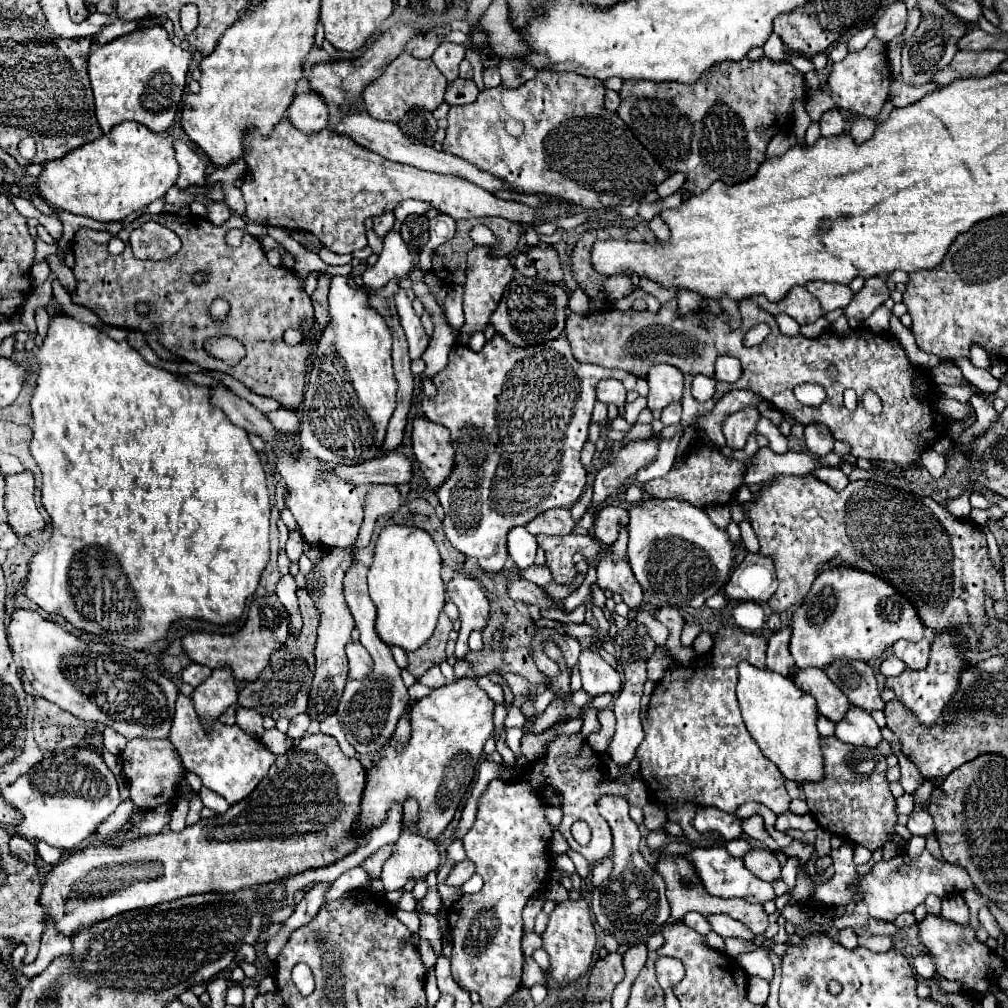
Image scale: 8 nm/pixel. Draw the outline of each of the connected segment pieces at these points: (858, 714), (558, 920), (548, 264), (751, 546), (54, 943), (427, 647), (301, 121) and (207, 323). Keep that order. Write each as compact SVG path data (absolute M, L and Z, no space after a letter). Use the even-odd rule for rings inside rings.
M851 706L841 722L837 722L835 736L853 746L877 748L883 742L881 730L867 710Z
M579 898L575 902L565 900L565 902L557 904L549 916L549 926L541 938L543 938L543 950L551 958L551 968L549 968L551 978L559 984L575 982L581 974L587 972L595 946L597 946L597 936L595 936L595 928L591 922L589 904L583 898Z
M547 246L547 248L531 248L527 252L529 256L529 262L537 268L537 276L543 278L545 282L553 282L553 284L559 284L561 278L563 278L563 270L561 270L561 264L559 264L559 256L557 252Z
M745 518L740 523L741 540L748 552L757 552L759 550L759 542L750 522L747 520Z
M47 926L47 930L43 932L41 938L41 950L37 960L31 966L22 965L20 953L14 953L11 956L11 965L19 969L25 976L33 978L37 974L41 974L55 956L61 954L71 954L71 938L65 938L65 934L57 934L57 930L53 930L53 926Z
M441 612L435 634L431 636L431 640L427 644L423 644L419 650L407 654L409 656L409 672L415 678L421 678L427 668L445 660L445 646L447 646L451 630L453 630L451 620L447 618L445 612Z
M303 92L295 96L289 106L291 124L303 134L315 134L327 128L327 106L325 100L313 92Z
M157 214L147 216L147 220L155 220L179 234L183 242L181 250L163 262L139 260L131 252L131 226L127 226L117 234L125 242L125 252L113 256L107 252L107 242L111 240L109 232L81 228L73 238L73 274L77 278L77 292L71 296L73 302L93 310L107 326L139 332L157 330L161 346L171 354L207 370L225 372L255 394L275 398L283 408L297 408L303 402L311 334L303 334L301 344L287 346L283 342L283 332L287 328L299 328L303 322L311 322L313 306L305 290L299 288L295 274L283 266L269 266L259 240L251 234L243 236L243 246L239 248L225 244L227 230L245 228L245 220L239 214L233 214L221 226L215 226L197 214L183 214L183 220L175 214ZM197 270L209 274L209 280L203 286L193 284L191 280ZM217 296L231 304L231 312L223 322L213 322L207 314L207 304ZM137 302L149 304L151 310L147 316L135 312ZM225 334L241 340L247 350L247 356L237 366L227 366L221 360L215 360L203 348L205 338Z

